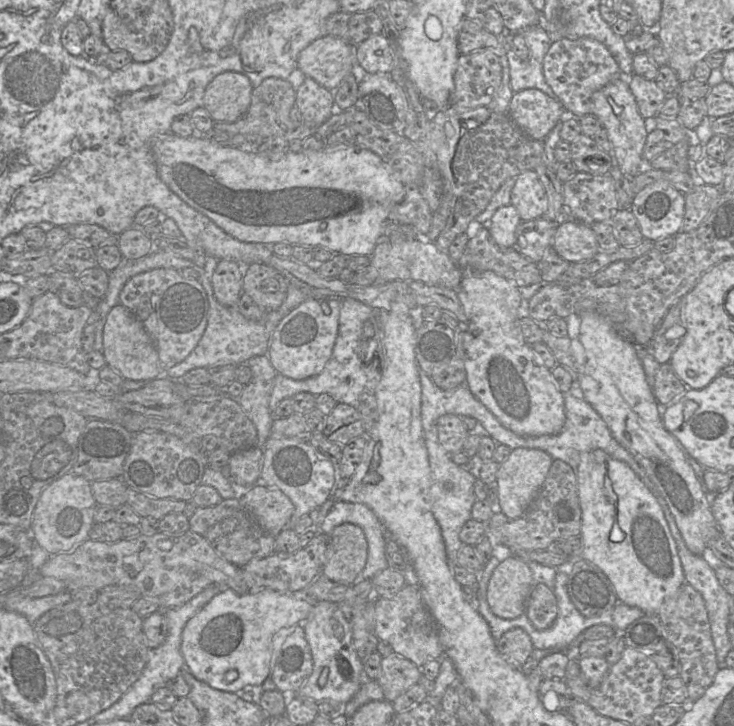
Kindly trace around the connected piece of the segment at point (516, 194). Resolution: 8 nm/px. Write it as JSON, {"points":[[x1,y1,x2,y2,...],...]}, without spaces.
{"points":[[525,170,516,177,511,191,511,204,522,221,541,218,548,209,548,197,537,172]]}

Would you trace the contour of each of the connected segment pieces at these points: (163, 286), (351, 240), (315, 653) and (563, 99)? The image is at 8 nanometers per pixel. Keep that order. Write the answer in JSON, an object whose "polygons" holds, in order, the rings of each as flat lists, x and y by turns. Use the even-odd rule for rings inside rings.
{"polygons":[[[157,268,133,276,120,292,120,303,141,320,153,338,163,371,180,363,192,352,207,326,205,289,198,280,187,279,176,269]],[[168,132,158,137,153,144,153,154,161,180,186,204,211,219,224,232,243,242,274,245,279,242,307,247,324,247,335,255,372,255,379,239,386,236,386,227,394,222,397,206,403,201,406,187,392,173,388,165,374,152,358,145,336,146,322,150,306,149,300,152,287,152,282,156,266,156,229,147,214,142,196,133,191,137,179,137]],[[332,602,314,603,308,622,302,627,311,649,313,671,295,695,311,698,315,702,333,700,346,704,364,681,364,667,353,646,351,623,340,605]],[[592,38,566,39,552,42,543,60,544,78,565,110,579,119,593,114,593,94,622,77,619,66,609,50]]]}

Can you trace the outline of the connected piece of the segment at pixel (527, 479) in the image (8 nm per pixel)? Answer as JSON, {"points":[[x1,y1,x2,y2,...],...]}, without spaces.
{"points":[[521,447,513,449,508,458,500,463,496,474,496,508,512,519,522,516,545,481,552,462,553,458,543,450]]}

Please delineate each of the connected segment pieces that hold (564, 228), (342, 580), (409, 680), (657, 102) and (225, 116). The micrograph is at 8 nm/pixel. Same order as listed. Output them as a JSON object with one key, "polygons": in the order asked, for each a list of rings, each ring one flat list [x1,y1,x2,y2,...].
{"polygons":[[[577,220,557,225,552,247,570,263,587,261,599,252,591,226]],[[342,524,329,536,322,574,333,582,351,586,363,571,367,556,368,543,363,530,354,524]],[[392,652,381,659,381,672,377,679,384,698,393,702,411,686,418,684,422,669,405,657]],[[638,75,627,79,641,116,644,119,654,119,667,96,665,92,654,80,647,80]],[[223,72,207,85,203,107,214,122,235,122,247,113,252,90,253,86,245,75]]]}

